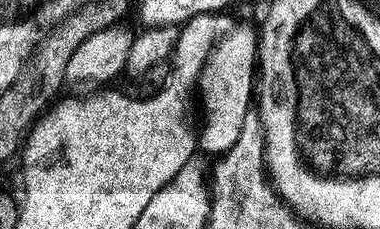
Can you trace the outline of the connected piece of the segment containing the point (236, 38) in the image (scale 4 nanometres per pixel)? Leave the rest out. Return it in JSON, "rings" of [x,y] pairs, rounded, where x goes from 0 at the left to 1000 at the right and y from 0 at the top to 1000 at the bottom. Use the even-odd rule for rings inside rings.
{"rings":[[[658,109],[618,114],[582,175],[521,358],[526,419],[537,441],[521,642],[532,668],[542,664],[561,686],[587,686],[639,611],[661,515],[658,467],[668,459],[679,345],[684,153],[676,122]]]}

